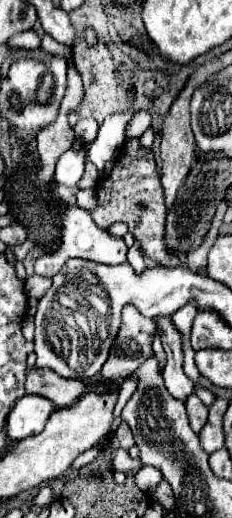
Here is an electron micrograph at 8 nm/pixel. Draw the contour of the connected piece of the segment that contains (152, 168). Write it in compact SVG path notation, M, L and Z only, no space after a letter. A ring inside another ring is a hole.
M127 139L123 143L121 155L109 173L109 177L101 179L97 183L97 207L91 209L93 221L107 229L115 221L123 221L129 225L129 231L133 237L141 243L141 251L145 257L153 259L161 267L187 267L177 253L173 253L165 245L165 219L167 219L167 205L165 205L165 193L159 181L157 163L153 159L153 151L147 147L141 147L139 139Z

